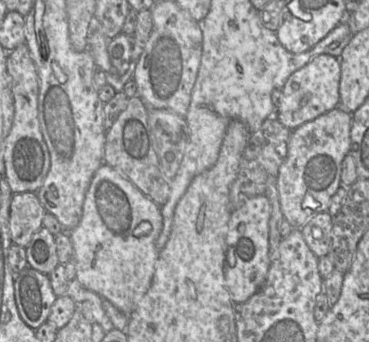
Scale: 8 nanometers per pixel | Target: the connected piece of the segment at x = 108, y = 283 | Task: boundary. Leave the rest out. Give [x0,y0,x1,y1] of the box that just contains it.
[69,163,162,315]

